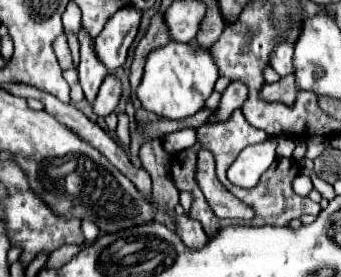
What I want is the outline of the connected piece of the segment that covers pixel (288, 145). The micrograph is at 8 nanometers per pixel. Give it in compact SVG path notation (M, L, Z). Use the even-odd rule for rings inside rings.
M291 138L280 139L277 146L277 158L291 158L295 149L295 141Z

